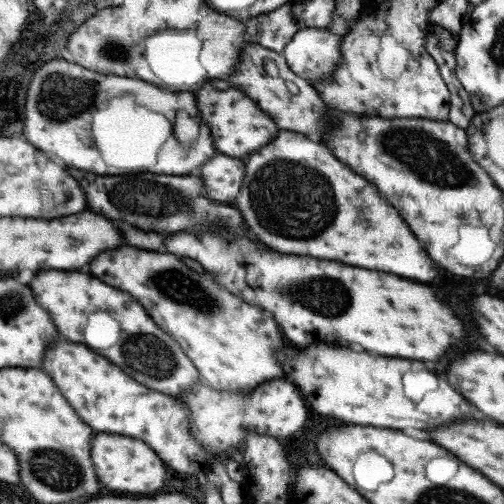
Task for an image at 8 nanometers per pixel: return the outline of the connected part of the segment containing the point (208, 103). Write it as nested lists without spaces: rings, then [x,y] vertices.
[[[201,88],[193,93],[198,116],[202,119],[203,124],[207,124],[211,132],[213,148],[217,153],[242,158],[271,142],[273,136],[277,134],[273,120],[265,112],[261,112],[255,103],[239,89],[206,91]]]

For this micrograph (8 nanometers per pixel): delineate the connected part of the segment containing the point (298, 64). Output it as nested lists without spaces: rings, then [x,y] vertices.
[[[301,28],[288,40],[281,54],[297,76],[308,81],[322,80],[338,65],[342,37],[323,28]]]

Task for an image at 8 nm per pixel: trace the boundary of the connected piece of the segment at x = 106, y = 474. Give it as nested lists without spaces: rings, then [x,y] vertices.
[[[97,432],[91,438],[89,454],[91,454],[91,464],[93,464],[93,470],[97,474],[99,484],[107,486],[109,490],[131,492],[131,496],[133,494],[155,492],[157,488],[163,486],[165,473],[169,472],[162,460],[145,442],[133,440],[133,438],[125,438],[125,436],[119,436],[119,434]]]

